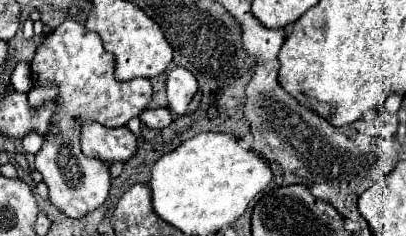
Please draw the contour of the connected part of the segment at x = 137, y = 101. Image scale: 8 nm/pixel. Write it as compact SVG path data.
M67 19L39 45L35 59L31 61L33 87L45 87L55 83L59 95L55 97L57 111L53 113L51 127L57 125L59 133L43 135L43 147L35 155L35 169L43 175L49 187L49 201L73 219L79 219L97 209L109 195L111 177L109 163L89 159L81 151L81 127L87 121L95 121L105 127L125 127L129 119L141 115L153 97L149 79L133 79L121 83L115 79L115 59L109 55L97 33L83 31L83 23Z

